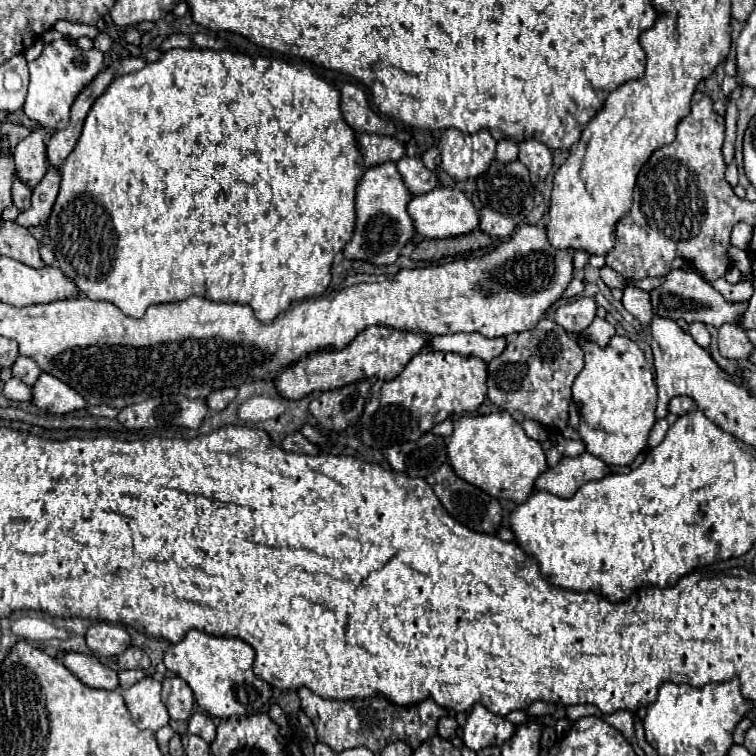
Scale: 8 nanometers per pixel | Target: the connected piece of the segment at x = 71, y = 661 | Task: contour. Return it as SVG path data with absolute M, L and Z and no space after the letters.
M65 652L63 664L89 688L103 688L103 690L117 690L119 676L115 670L103 666L95 656L87 654L73 654Z

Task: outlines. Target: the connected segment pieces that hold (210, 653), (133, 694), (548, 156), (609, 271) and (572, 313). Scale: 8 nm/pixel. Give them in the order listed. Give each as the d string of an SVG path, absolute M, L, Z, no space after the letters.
M189 630L179 644L171 644L165 650L163 662L171 674L183 678L191 686L201 710L205 710L209 716L215 718L227 718L233 714L255 714L271 698L271 686L261 678L257 678L251 670L253 658L255 658L253 648L239 638L209 636L201 630Z
M147 676L123 692L131 720L141 730L157 732L169 724L167 708L161 700L161 682Z
M525 140L519 144L519 160L531 170L531 174L545 180L553 166L553 152L543 142Z
M603 266L601 268L601 280L609 286L609 288L625 288L627 286L627 280L621 276L621 274L617 274L613 268L609 268L609 266Z
M581 296L581 298L575 298L573 302L567 302L567 304L559 306L555 322L559 326L563 326L567 332L577 334L577 332L585 330L593 322L595 310L597 310L595 300Z

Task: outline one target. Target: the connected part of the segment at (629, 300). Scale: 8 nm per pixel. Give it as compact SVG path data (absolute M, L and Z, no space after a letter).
M627 286L621 302L623 302L625 310L629 310L643 326L647 326L651 322L653 314L651 314L651 304L649 304L649 294L647 292Z

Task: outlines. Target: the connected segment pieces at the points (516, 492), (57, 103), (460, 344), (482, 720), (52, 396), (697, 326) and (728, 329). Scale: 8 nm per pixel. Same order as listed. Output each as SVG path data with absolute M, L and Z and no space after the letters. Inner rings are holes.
M493 412L489 416L467 414L457 418L447 442L447 458L455 474L465 482L479 486L499 500L513 500L517 504L531 496L535 478L547 470L541 444L531 440L509 412Z
M55 40L47 44L41 56L29 62L31 82L29 82L27 100L23 104L25 114L43 128L51 128L51 130L65 128L69 124L69 110L73 100L85 88L85 84L89 84L103 68L105 68L103 54L97 48L79 50L67 40Z
M445 334L445 336L433 336L429 338L429 344L433 350L443 352L455 352L463 356L477 356L483 362L491 362L491 358L497 358L505 346L505 338L485 338L481 334Z
M475 704L467 724L463 728L463 742L471 750L481 750L485 746L493 746L499 738L499 746L509 740L515 732L515 726L507 722L503 716L489 712L483 704Z
M45 372L39 376L39 380L33 386L33 404L53 414L67 414L87 408L83 396L79 396L73 388L69 388L59 378Z
M691 322L691 324L689 324L689 334L693 336L693 340L695 340L699 346L703 346L705 350L709 348L711 336L709 336L705 324L701 324L701 322Z
M723 324L719 328L717 340L719 340L719 352L725 358L735 358L735 360L747 358L755 350L753 344L749 342L745 330L741 330L735 324Z

